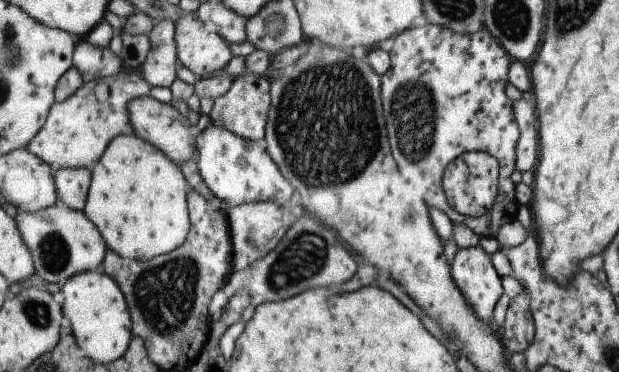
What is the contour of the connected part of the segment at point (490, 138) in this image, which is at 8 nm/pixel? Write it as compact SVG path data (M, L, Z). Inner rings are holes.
M418 20L412 29L397 36L395 46L391 50L391 59L391 69L383 76L383 102L385 102L389 140L401 176L415 188L417 196L423 198L427 208L443 210L455 225L465 224L479 237L496 239L501 229L517 220L520 207L516 184L511 180L511 174L517 168L517 146L520 145L521 128L517 123L515 104L505 92L505 86L509 83L507 79L509 66L513 64L514 57L487 28L475 34L457 34L451 28ZM472 151L491 154L499 160L500 166L500 192L497 202L489 210L488 215L477 218L467 218L457 212L449 204L443 188L444 175L449 164L459 156Z

